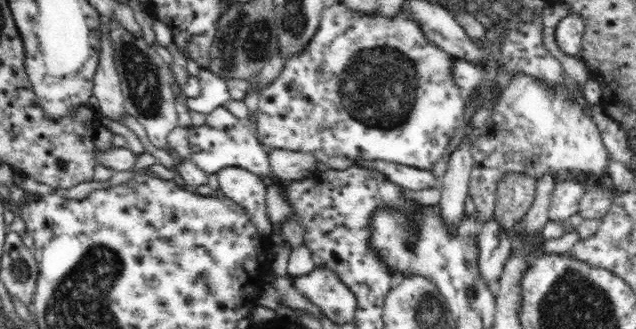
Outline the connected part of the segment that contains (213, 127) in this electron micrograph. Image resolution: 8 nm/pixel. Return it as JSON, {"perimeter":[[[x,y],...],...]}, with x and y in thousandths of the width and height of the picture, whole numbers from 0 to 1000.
{"perimeter":[[[352,322],[341,325],[330,347],[321,380],[302,383],[296,389],[294,413],[300,432],[300,489],[310,498],[313,514],[330,526],[341,526],[352,508],[379,508],[409,532],[426,532],[423,505],[423,471],[414,456],[403,395],[390,383],[390,371],[382,356],[369,356]]]}

